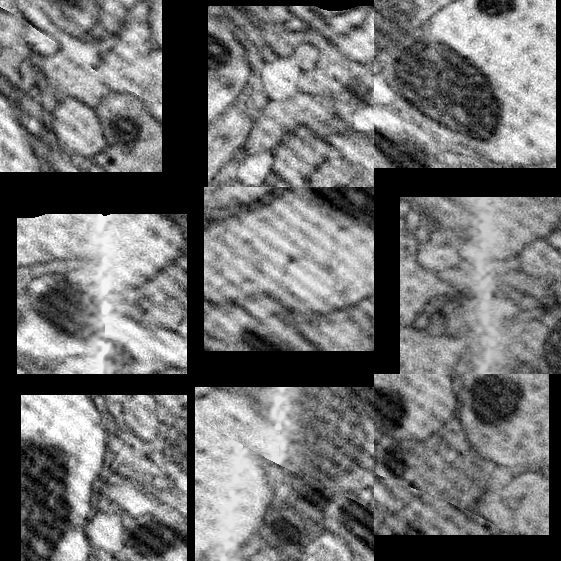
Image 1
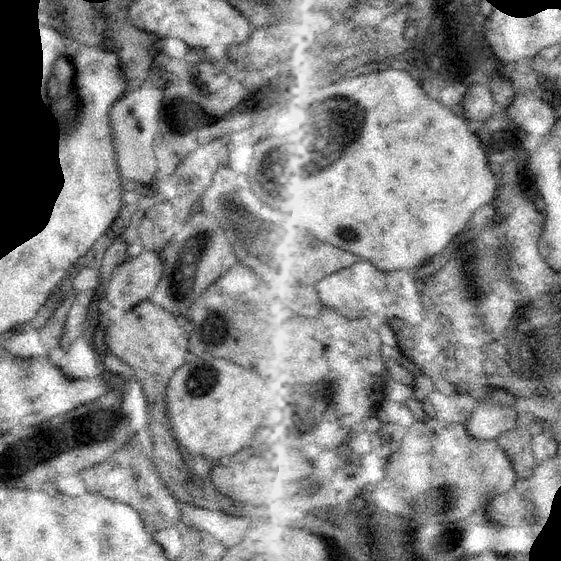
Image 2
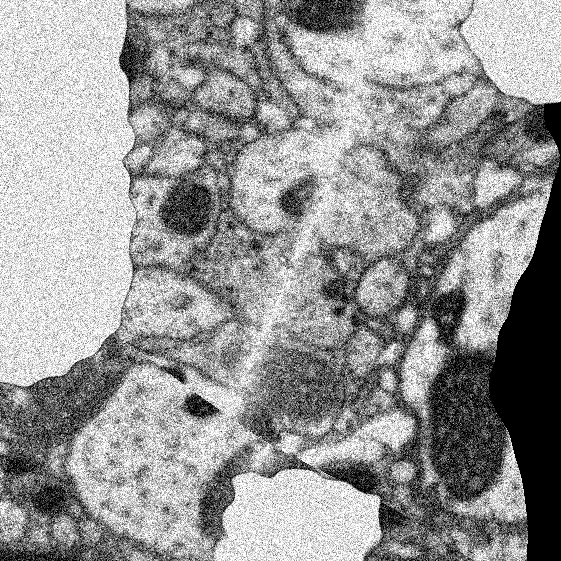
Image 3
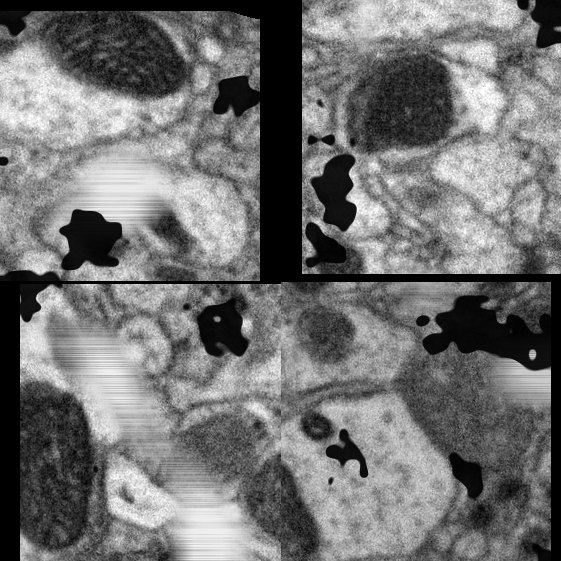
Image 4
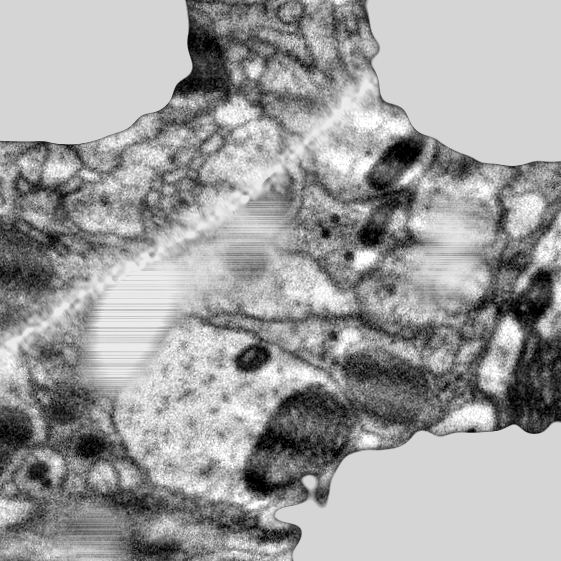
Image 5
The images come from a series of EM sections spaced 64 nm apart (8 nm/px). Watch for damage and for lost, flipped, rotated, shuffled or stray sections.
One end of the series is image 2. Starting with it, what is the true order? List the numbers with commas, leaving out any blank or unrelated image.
2, 1, 3, 5, 4

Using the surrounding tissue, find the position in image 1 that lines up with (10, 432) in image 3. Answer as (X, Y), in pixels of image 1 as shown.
(359, 476)

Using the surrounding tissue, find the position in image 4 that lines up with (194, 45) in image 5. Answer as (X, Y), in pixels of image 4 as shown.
(403, 94)

